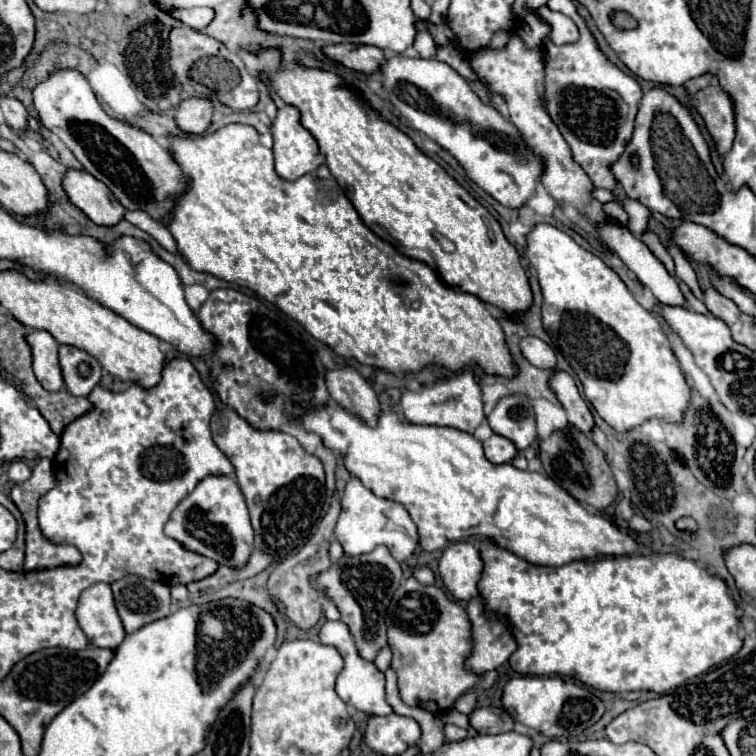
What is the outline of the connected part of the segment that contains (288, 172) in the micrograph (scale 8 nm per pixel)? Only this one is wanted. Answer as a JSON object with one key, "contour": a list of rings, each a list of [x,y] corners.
{"contour":[[[294,106],[278,110],[272,122],[274,136],[274,164],[276,172],[286,180],[296,180],[314,172],[326,160],[318,152],[314,136],[300,124],[300,112]]]}

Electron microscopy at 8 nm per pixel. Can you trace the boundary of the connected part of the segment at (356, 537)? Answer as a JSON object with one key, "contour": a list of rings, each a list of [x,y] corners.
{"contour":[[[352,478],[346,484],[344,496],[342,496],[342,512],[336,522],[334,536],[342,544],[344,552],[350,556],[372,552],[376,546],[384,544],[390,550],[390,554],[400,562],[408,560],[418,544],[416,524],[412,522],[406,508],[398,502],[374,496],[358,478]]]}

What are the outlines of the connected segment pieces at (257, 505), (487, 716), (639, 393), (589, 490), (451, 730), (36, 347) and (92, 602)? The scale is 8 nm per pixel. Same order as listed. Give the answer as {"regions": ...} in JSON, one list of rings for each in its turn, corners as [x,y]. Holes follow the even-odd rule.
{"regions":[[[[224,408],[220,414],[216,414],[210,428],[216,446],[228,456],[236,470],[236,480],[246,498],[252,518],[254,550],[250,554],[250,560],[242,568],[218,566],[218,570],[208,578],[190,582],[190,592],[252,578],[266,570],[272,562],[286,558],[290,552],[294,552],[308,540],[308,534],[312,534],[312,528],[320,520],[326,500],[322,462],[316,456],[308,454],[290,434],[276,430],[256,430],[232,408]],[[308,476],[310,482],[296,482],[306,480]]],[[[476,708],[470,714],[470,726],[480,734],[500,734],[512,730],[514,720],[504,708]]],[[[534,224],[534,228],[526,234],[526,258],[536,270],[542,288],[544,328],[578,374],[584,386],[584,396],[594,406],[598,416],[616,432],[632,430],[648,418],[664,418],[668,422],[682,420],[690,402],[690,388],[658,320],[638,304],[622,278],[598,256],[584,250],[566,232],[550,224]]],[[[566,426],[564,430],[558,430],[546,440],[542,440],[540,460],[542,460],[546,474],[558,486],[566,488],[566,492],[570,492],[570,496],[574,496],[578,502],[604,510],[616,500],[616,494],[618,494],[616,480],[612,476],[612,470],[604,454],[598,450],[598,446],[592,442],[590,436],[578,432],[574,426]]],[[[446,724],[446,728],[444,728],[444,736],[446,736],[448,742],[450,742],[450,740],[464,740],[464,738],[468,736],[468,730],[458,728],[458,726],[454,726],[454,724]]],[[[32,330],[26,340],[32,348],[34,374],[36,374],[38,382],[48,392],[64,390],[62,368],[58,364],[58,346],[60,344],[48,332],[36,332],[36,330]]],[[[94,584],[80,594],[75,615],[92,646],[116,650],[126,632],[114,606],[110,584]]]]}

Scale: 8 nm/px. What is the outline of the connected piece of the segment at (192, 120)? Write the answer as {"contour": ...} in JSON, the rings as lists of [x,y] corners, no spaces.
{"contour":[[[188,98],[176,110],[176,124],[186,134],[204,134],[210,126],[212,102],[204,98]]]}

